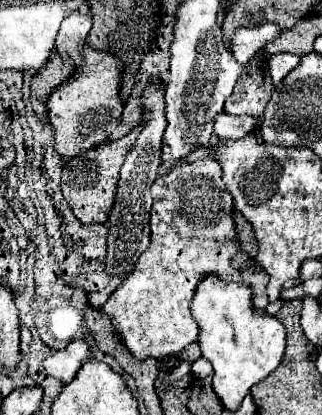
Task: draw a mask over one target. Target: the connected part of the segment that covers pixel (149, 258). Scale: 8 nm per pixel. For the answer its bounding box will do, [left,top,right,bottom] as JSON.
[103,158,269,360]

